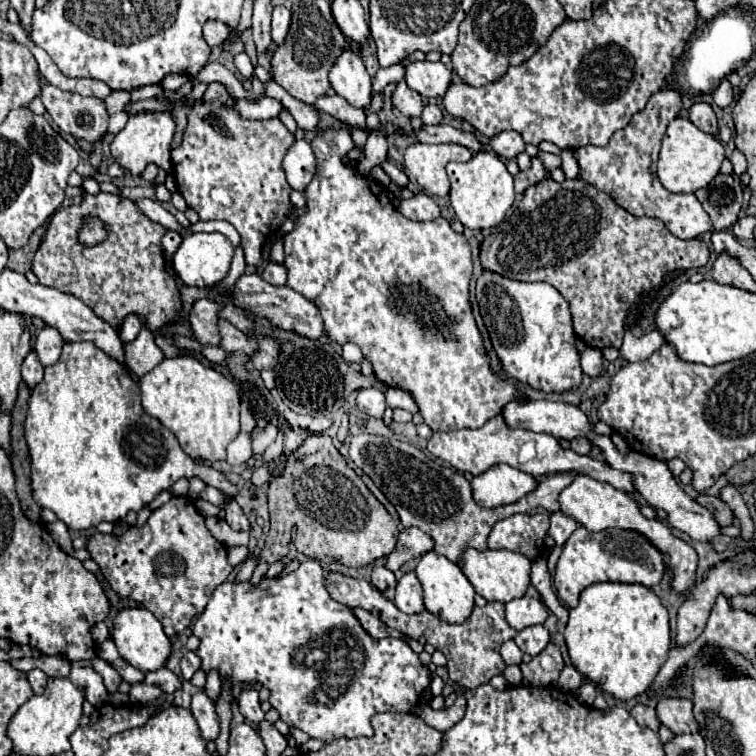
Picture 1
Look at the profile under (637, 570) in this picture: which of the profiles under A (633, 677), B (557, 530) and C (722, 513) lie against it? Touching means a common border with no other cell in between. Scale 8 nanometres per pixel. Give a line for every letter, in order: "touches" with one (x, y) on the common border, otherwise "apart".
A: touches (604, 582)
B: touches (569, 536)
C: apart

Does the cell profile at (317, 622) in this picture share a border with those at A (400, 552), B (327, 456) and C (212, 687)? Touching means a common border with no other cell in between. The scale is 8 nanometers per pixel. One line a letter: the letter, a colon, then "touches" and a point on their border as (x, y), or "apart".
A: apart
B: touches (315, 559)
C: touches (216, 671)

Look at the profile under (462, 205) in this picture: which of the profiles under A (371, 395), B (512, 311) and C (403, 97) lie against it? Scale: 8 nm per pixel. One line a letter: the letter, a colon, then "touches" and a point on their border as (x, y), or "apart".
A: apart
B: apart
C: apart

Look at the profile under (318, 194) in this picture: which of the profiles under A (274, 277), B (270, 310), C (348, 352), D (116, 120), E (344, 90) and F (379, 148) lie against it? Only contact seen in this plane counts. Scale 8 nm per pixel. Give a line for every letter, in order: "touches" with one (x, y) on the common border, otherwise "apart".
A: touches (286, 273)
B: touches (311, 302)
C: touches (356, 345)
D: apart
E: apart
F: touches (357, 171)

